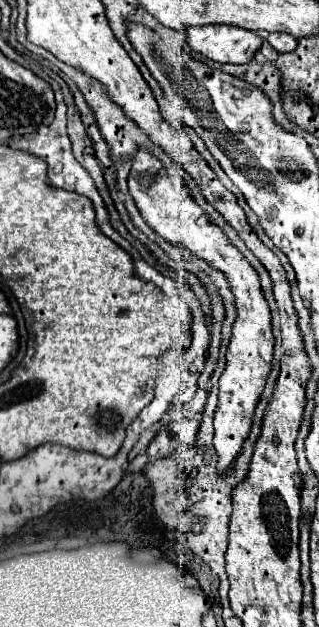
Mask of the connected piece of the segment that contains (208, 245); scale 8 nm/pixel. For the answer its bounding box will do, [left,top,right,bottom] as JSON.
[127,151,275,473]

